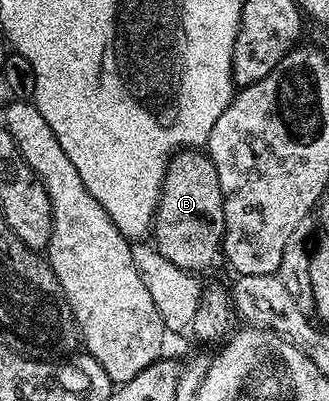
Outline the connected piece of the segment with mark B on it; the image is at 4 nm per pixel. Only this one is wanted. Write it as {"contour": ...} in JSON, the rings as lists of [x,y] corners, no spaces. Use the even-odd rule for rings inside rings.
{"contour":[[[180,151],[167,163],[163,190],[153,222],[155,250],[173,267],[202,275],[221,261],[225,211],[217,167],[203,151]],[[155,237],[155,238],[154,238]]]}

